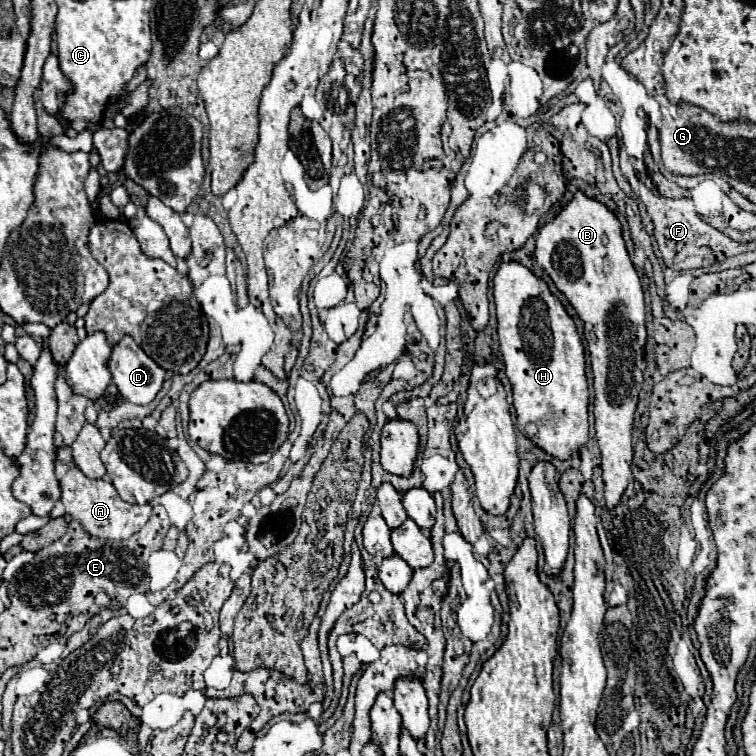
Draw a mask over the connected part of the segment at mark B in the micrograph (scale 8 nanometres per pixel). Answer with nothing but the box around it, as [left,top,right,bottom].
[535,190,645,508]

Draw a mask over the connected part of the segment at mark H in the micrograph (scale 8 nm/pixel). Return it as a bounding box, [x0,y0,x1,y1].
[493,262,589,460]

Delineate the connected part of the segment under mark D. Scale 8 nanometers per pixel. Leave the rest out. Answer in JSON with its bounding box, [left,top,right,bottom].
[107,336,165,404]

